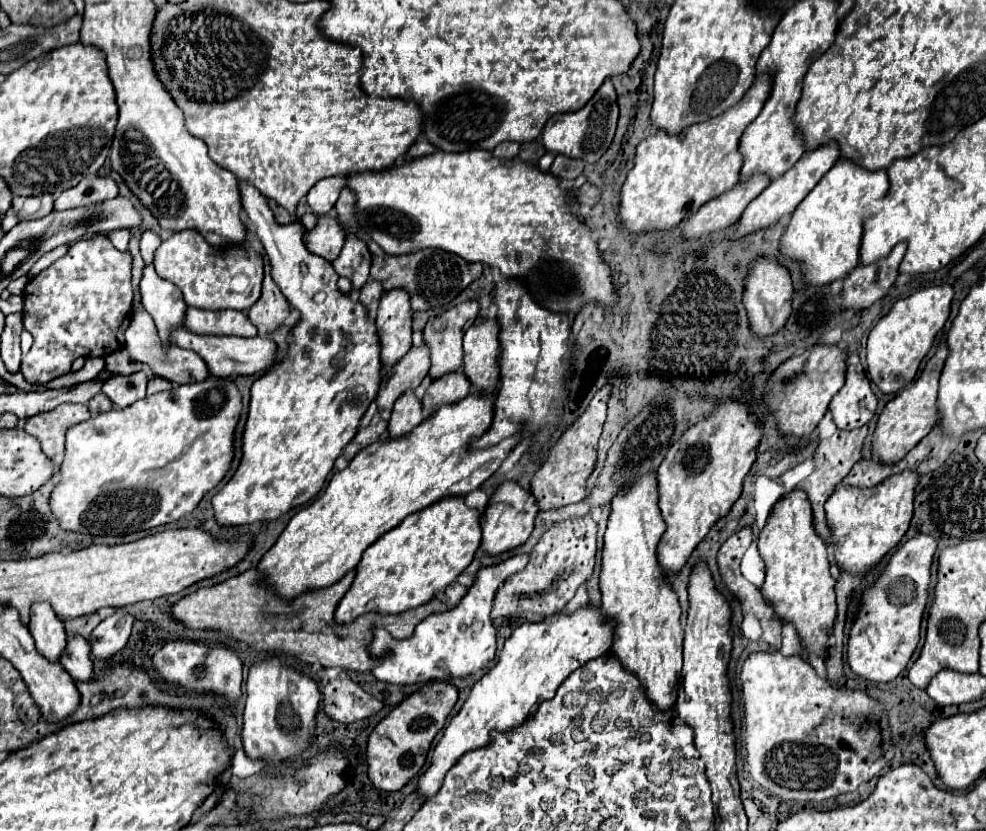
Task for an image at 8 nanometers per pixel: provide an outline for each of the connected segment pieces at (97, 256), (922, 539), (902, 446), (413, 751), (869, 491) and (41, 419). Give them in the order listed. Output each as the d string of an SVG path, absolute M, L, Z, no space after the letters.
M93 236L85 240L77 240L69 246L69 252L45 268L41 274L29 280L23 292L23 322L25 330L35 338L31 350L23 356L21 374L31 384L47 384L57 376L63 376L71 370L75 358L91 358L91 356L107 356L115 350L123 348L123 332L129 326L131 318L131 256L129 252L119 252L113 248L107 236Z
M917 534L893 552L881 576L863 590L847 642L847 662L857 676L871 682L891 682L905 670L919 642L935 548L937 542L931 536Z
M939 344L937 352L927 360L921 376L913 384L909 384L903 392L899 392L893 400L889 400L887 406L883 408L883 412L879 414L877 428L873 432L873 452L879 456L881 462L885 462L885 464L899 462L937 424L937 420L939 420L939 416L937 416L937 386L939 386L939 374L943 370L947 356L949 356L947 344Z
M447 682L425 684L421 690L405 698L389 716L385 716L369 736L367 762L371 782L385 792L401 790L409 780L413 780L425 766L427 752L433 738L443 730L449 712L453 710L459 692Z
M903 470L879 482L873 488L855 488L839 484L825 502L827 522L833 530L835 560L841 570L867 574L891 548L899 544L913 516L913 498L919 474Z
M65 404L57 406L57 410L51 410L47 414L39 414L31 420L27 420L25 430L33 434L39 442L43 452L51 458L55 454L61 454L65 448L65 432L91 418L91 412L83 404Z

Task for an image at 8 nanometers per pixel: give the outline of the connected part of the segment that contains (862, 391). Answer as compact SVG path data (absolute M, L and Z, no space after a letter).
M849 366L843 388L833 396L829 410L839 430L855 430L867 424L877 410L877 396L871 390L861 366Z

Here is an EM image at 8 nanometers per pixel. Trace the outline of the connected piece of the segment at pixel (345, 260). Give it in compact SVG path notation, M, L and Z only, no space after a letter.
M349 234L339 258L333 262L333 268L339 276L345 276L353 282L353 288L359 290L369 280L371 252L363 240Z

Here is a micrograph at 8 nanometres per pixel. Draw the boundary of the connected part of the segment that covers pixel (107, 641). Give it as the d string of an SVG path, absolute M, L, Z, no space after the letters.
M117 610L115 616L103 620L91 634L91 654L105 660L119 652L129 640L133 622L135 618L125 610Z

